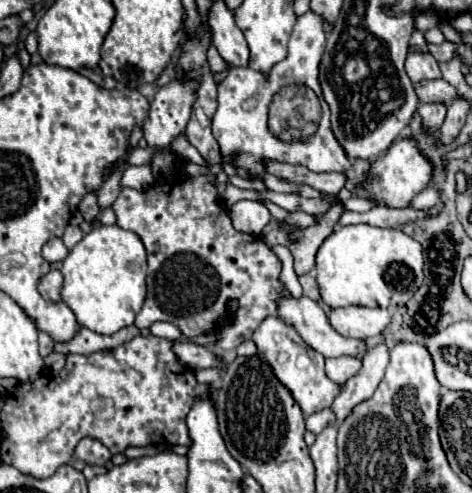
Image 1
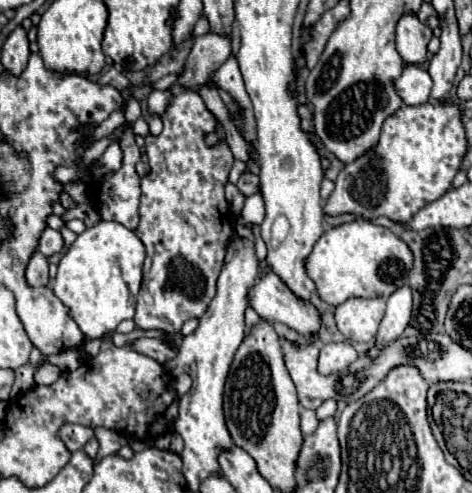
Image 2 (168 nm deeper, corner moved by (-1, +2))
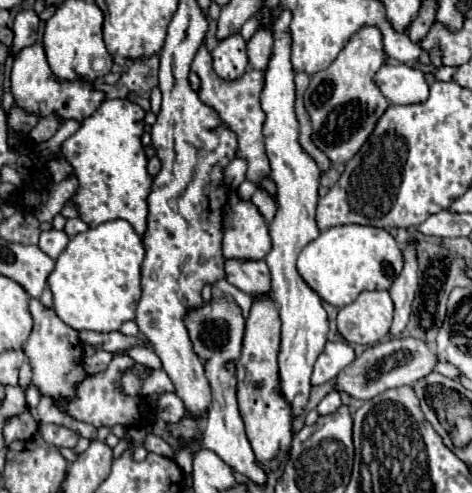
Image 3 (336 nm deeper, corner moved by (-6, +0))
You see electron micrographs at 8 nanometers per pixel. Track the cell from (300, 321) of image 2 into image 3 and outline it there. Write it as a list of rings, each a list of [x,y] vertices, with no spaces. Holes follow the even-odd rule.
[[[226,260],[226,280],[252,298],[262,298],[272,290],[270,270],[264,260],[258,262]]]

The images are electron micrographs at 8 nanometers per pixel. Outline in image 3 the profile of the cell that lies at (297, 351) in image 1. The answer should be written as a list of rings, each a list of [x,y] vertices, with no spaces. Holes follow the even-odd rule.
[[[394,338],[388,342],[374,344],[364,350],[362,356],[358,356],[350,366],[346,366],[334,384],[334,390],[346,392],[352,398],[358,400],[370,400],[378,394],[382,394],[388,388],[398,388],[404,384],[416,384],[430,372],[434,372],[434,366],[438,362],[438,356],[428,348],[424,340],[418,338]]]

